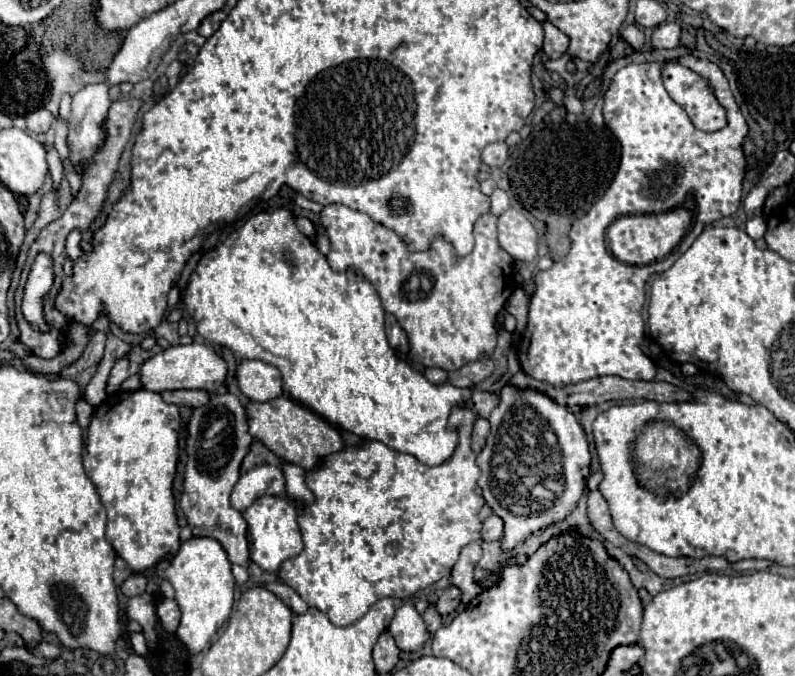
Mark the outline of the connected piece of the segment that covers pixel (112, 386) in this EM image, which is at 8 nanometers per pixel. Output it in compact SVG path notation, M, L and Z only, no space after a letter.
M124 357L117 361L112 368L109 379L107 379L107 387L105 391L111 395L119 389L121 385L127 378L136 374L139 371L139 365L133 362L130 362L127 357Z

